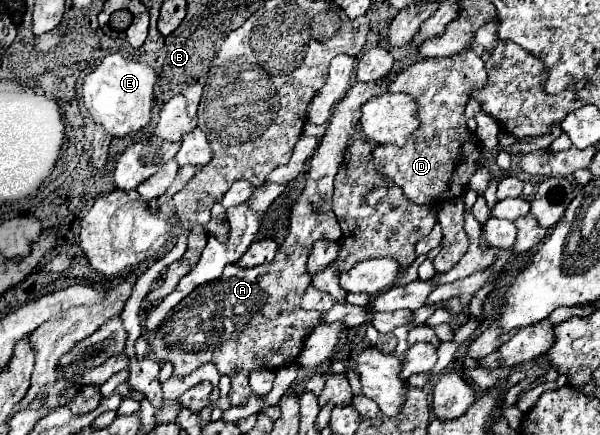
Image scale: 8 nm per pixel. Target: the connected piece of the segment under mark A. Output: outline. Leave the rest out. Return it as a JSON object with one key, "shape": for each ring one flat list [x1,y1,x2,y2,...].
{"shape":[[392,70,392,74,380,82,354,82,334,108,330,126,310,160,306,188,290,212,290,232,284,244,278,248,276,258,268,264,248,270,228,264,218,280,198,286,176,308,172,308,170,316,166,316,166,320,154,332,150,338,152,352,158,360,172,362,176,376,186,376,198,366,214,362,220,374,228,374,232,378,228,396,232,404,238,406,244,404,246,396,250,394,248,376,252,370,274,370,296,360,308,330,312,330,320,320,320,312,306,312,300,308,300,300,310,284,310,276,306,274,308,254,314,242,338,240,342,236,332,212,336,172,342,166,344,150,360,124,362,102,372,96,386,94,394,76,396,70]]}

